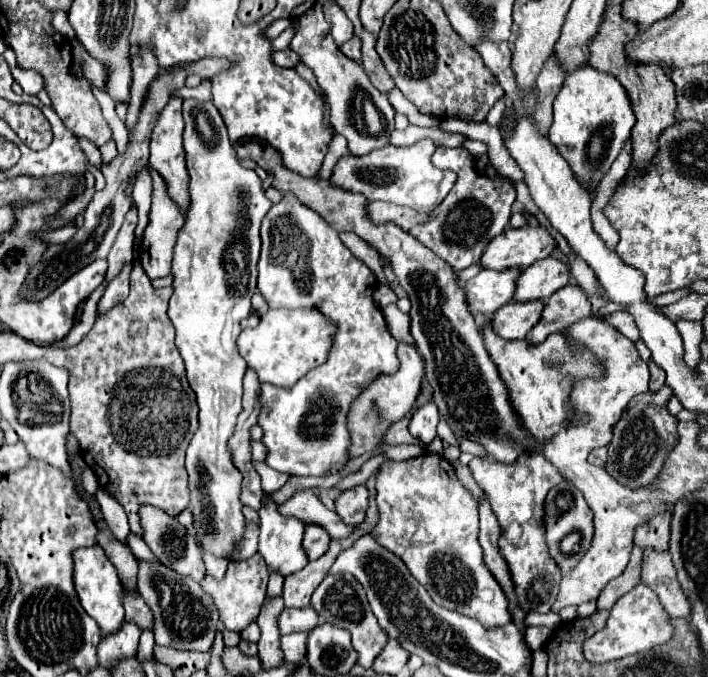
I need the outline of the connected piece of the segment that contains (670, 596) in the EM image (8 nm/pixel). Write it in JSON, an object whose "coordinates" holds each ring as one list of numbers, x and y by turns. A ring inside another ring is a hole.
{"coordinates":[[644,554,642,582,646,582,646,586,650,586,656,592,660,604,670,616,674,618,690,616,690,602,676,580,676,570,672,566,670,554]]}

